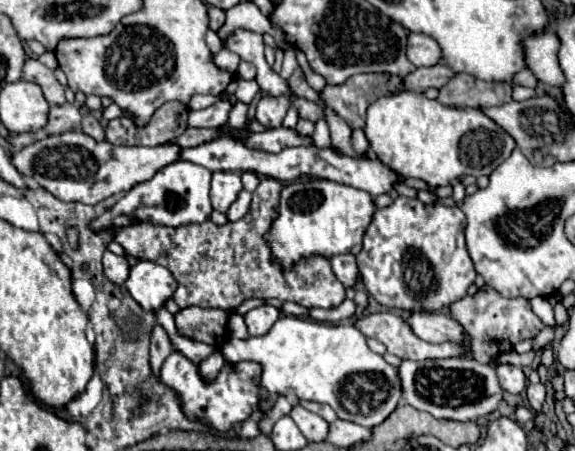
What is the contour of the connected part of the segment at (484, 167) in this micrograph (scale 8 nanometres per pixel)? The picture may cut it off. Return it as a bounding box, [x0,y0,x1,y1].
[363,91,515,187]

